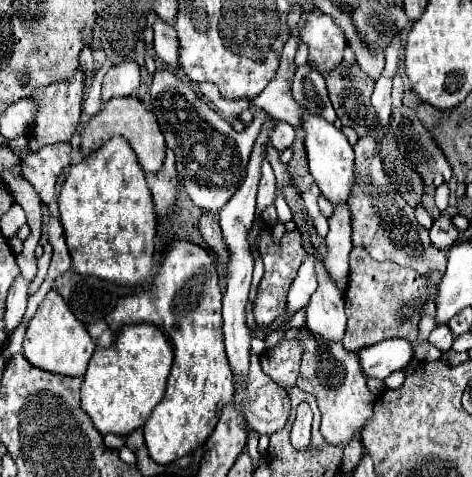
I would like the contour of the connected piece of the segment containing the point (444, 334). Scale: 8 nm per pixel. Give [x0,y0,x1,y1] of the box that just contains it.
[428,326,454,352]

